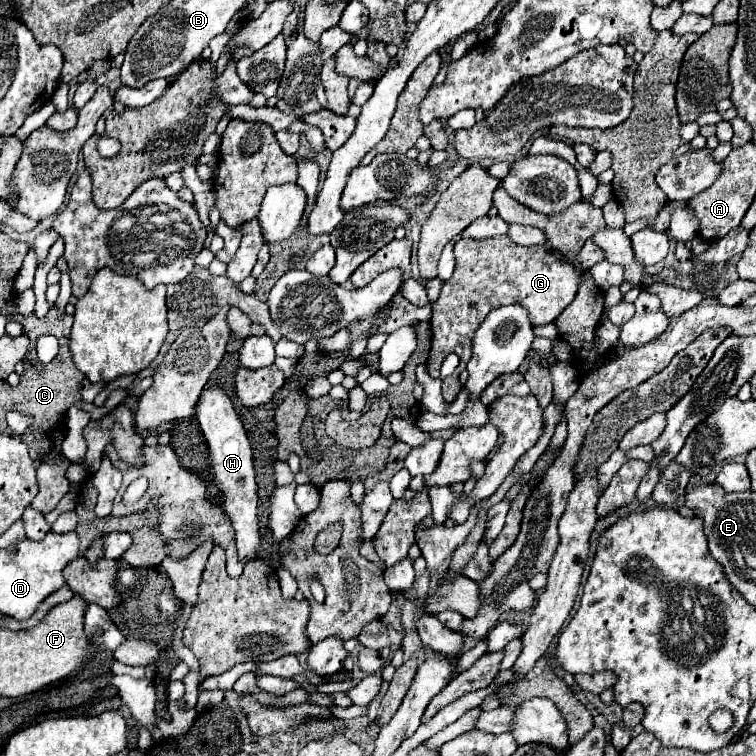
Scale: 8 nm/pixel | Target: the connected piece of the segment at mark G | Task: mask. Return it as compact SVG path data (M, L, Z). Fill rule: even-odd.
M497 236L483 242L457 240L453 254L457 262L455 272L451 280L443 284L439 298L431 302L433 340L429 352L431 358L427 360L429 374L437 378L447 354L455 352L461 358L457 370L443 380L443 398L447 402L453 402L461 390L459 374L471 358L471 336L489 310L503 304L521 304L529 310L531 324L549 324L573 302L581 284L581 274L577 274L573 264L555 258L545 246L525 248L513 244L509 236Z

